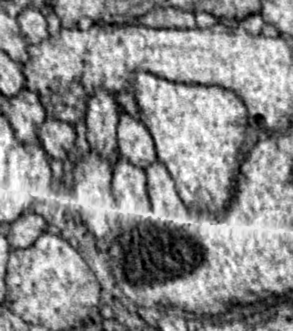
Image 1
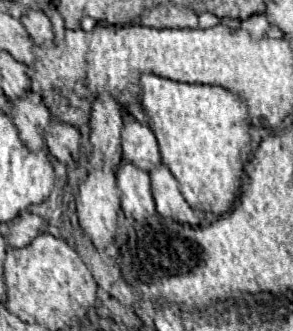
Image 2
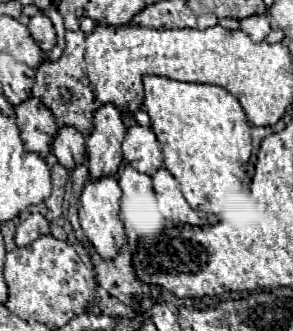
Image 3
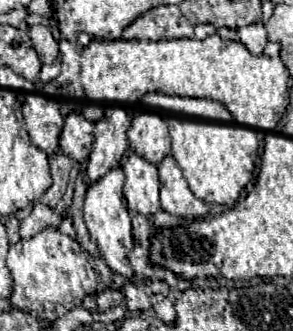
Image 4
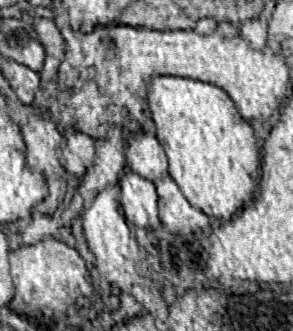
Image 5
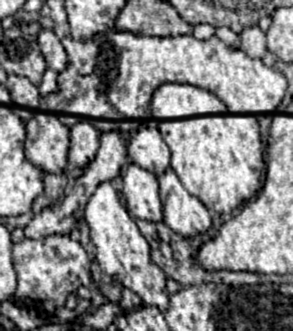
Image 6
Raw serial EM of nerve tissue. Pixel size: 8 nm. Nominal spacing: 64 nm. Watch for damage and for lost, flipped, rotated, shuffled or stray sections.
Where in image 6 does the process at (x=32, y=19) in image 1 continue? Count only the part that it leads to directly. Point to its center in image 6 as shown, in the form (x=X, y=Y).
(x=51, y=48)

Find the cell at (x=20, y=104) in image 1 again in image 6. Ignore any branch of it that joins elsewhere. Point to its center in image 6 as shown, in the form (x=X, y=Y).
(x=48, y=142)

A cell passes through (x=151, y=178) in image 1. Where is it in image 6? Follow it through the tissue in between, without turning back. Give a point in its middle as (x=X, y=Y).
(x=188, y=216)

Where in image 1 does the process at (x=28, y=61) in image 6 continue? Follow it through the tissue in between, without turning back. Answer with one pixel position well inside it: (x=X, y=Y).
(x=3, y=32)

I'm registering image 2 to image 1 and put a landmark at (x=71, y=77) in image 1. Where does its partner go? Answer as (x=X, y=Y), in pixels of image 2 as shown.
(x=74, y=77)

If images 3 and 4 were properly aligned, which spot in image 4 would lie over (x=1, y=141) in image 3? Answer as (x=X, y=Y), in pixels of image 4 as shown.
(x=4, y=129)

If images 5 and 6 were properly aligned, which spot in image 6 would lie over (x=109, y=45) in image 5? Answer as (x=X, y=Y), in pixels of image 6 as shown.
(x=108, y=53)

